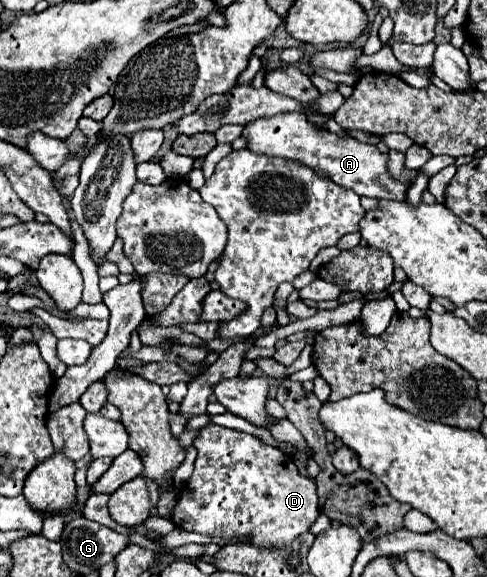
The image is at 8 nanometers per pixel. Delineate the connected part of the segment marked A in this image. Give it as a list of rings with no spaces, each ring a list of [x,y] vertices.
[[[303,111],[279,113],[273,117],[261,117],[257,121],[251,121],[243,127],[241,137],[245,137],[247,149],[253,153],[297,161],[321,175],[327,175],[337,185],[353,189],[359,195],[375,199],[405,199],[407,185],[389,175],[387,153],[381,153],[375,145],[339,137],[327,129],[317,129],[315,125],[309,125]]]

